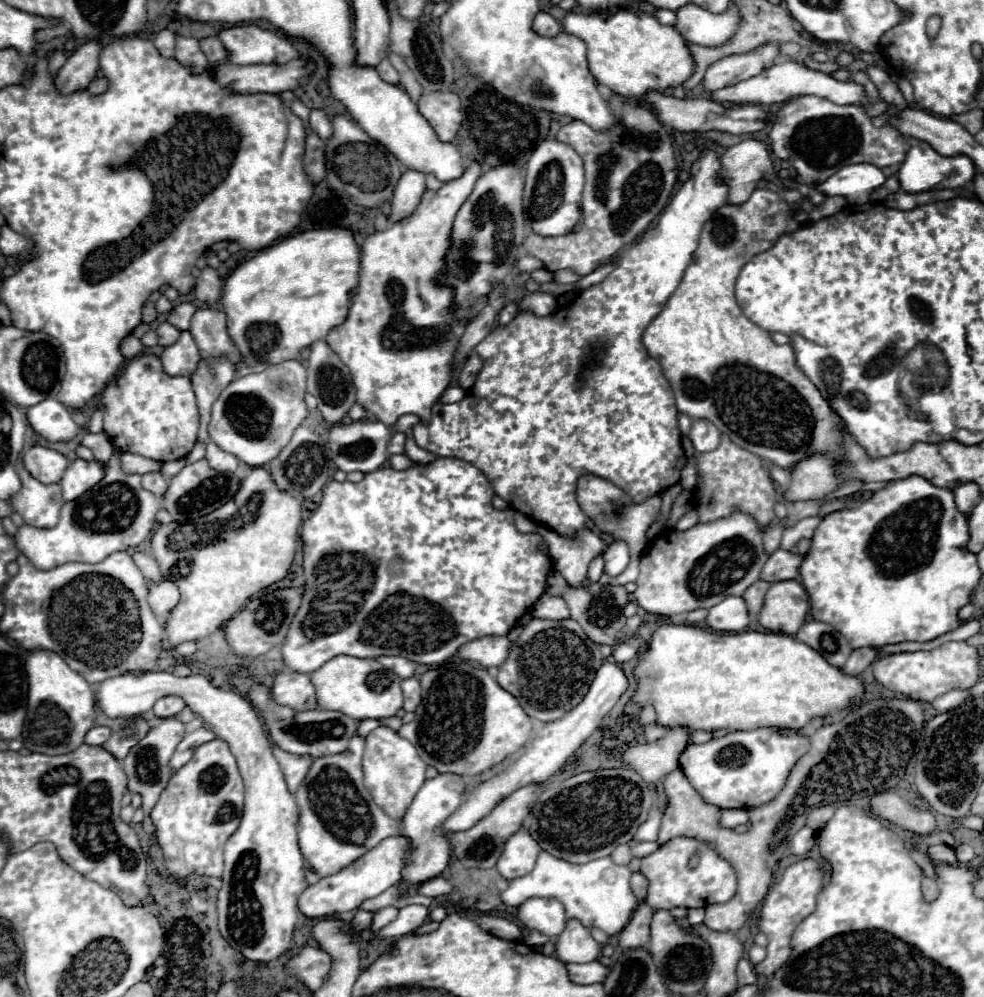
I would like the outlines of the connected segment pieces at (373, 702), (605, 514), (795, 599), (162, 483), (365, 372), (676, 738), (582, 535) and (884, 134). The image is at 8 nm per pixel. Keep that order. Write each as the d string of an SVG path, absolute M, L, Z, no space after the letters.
M335 656L327 660L319 670L311 672L311 682L317 690L317 702L321 710L337 710L355 720L365 718L389 718L403 706L401 680L395 672L383 668L377 660L363 660L355 656Z
M585 474L579 478L579 484L577 484L577 500L579 500L579 506L581 510L595 522L595 526L601 530L601 532L607 532L611 534L613 538L617 540L625 540L631 548L631 566L629 566L629 572L623 572L619 576L619 582L635 582L637 578L637 564L639 564L639 558L645 550L645 532L647 528L651 526L651 522L655 520L657 512L659 512L659 506L661 506L661 496L649 496L645 502L635 502L631 500L631 496L627 496L627 492L623 492L619 486L611 484L609 480L605 478L599 478L595 474Z
M783 580L771 584L763 610L759 612L759 624L769 632L795 634L809 612L809 596L801 582Z
M149 472L143 476L143 488L153 492L155 496L163 496L163 492L167 492L167 480L161 476L161 472Z
M471 162L461 178L445 182L437 192L427 190L421 204L411 216L391 224L383 232L375 232L365 238L361 246L359 282L351 292L349 314L345 322L331 328L325 338L327 344L335 348L335 354L343 360L343 364L347 364L347 368L351 370L351 378L357 388L357 402L387 426L393 426L403 414L417 414L423 424L427 424L427 420L431 418L431 406L449 386L453 354L467 322L455 320L449 306L453 302L453 290L447 286L437 286L435 278L443 270L443 258L449 250L453 218L461 204L467 200L479 176L481 164Z
M679 726L679 728L671 728L671 730L667 730L667 734L665 734L661 740L657 740L655 744L631 744L631 746L627 746L627 748L621 752L621 754L623 754L623 760L625 760L625 764L627 764L629 768L637 770L647 784L653 784L655 780L659 780L659 778L667 776L671 770L675 770L679 756L681 756L681 752L685 750L685 744L687 744L689 734L691 734L691 732L689 732L687 728L681 728L681 726Z
M539 526L539 534L549 546L549 556L555 568L571 588L579 588L587 580L589 562L603 552L601 538L591 530L581 530L575 538L565 538L545 526Z
M811 94L795 96L779 106L775 120L769 126L769 146L777 158L789 160L807 184L825 182L841 168L859 162L877 168L901 164L907 152L903 134L891 124L875 128L863 104L839 106Z

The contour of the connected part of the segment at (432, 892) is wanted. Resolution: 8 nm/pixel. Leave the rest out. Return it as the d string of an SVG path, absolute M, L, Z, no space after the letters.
M437 876L433 880L427 880L423 886L417 888L419 894L423 896L429 896L429 898L435 898L435 896L441 896L441 894L451 894L453 892L453 884L449 884L445 878Z

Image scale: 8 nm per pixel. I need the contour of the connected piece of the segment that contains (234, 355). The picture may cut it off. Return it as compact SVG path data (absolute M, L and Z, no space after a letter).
M199 308L191 318L191 328L197 348L203 358L227 356L231 362L241 362L241 354L231 342L225 326L225 314L219 308Z

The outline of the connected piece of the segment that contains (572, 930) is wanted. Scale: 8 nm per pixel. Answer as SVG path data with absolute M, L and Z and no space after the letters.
M567 920L563 934L557 938L555 954L563 964L593 962L601 954L601 944L597 944L587 926L579 920Z

